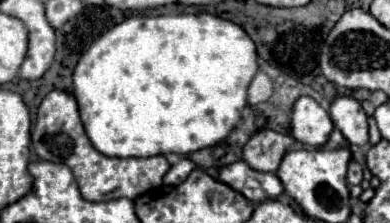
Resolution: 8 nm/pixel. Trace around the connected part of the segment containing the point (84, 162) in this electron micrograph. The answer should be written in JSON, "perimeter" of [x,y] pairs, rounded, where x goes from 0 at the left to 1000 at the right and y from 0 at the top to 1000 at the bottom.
{"perimeter":[[[131,408],[95,498],[95,552],[79,596],[85,659],[95,695],[110,722],[131,731],[162,731],[172,740],[197,821],[213,892],[223,901],[285,901],[285,892],[351,892],[356,874],[377,865],[392,839],[408,839],[418,821],[423,776],[433,767],[433,731],[418,695],[377,704],[377,713],[300,713],[300,704],[269,704],[233,650],[228,614],[213,587],[213,552],[203,534],[197,453],[182,417],[167,408]]]}

